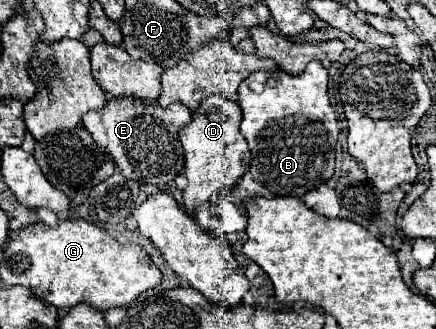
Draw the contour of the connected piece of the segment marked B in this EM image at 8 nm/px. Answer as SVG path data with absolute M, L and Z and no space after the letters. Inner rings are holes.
M310 62L300 76L288 76L282 70L250 74L238 88L238 104L242 108L240 132L252 152L250 174L256 182L276 196L302 198L306 192L326 184L332 178L338 126L336 114L328 100L328 72L320 62Z

